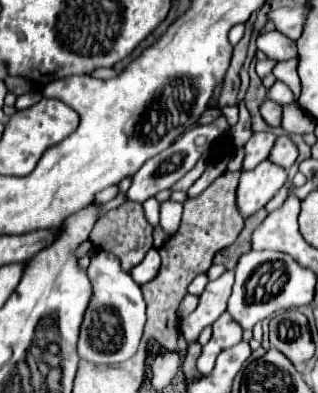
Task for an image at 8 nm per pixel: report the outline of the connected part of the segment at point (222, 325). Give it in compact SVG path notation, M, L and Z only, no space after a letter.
M227 311L211 327L213 327L213 335L211 335L209 343L201 349L201 355L199 355L197 360L197 369L199 369L199 373L203 377L207 377L213 371L217 355L223 349L233 347L235 343L239 343L241 341L241 333L243 333L241 325Z

